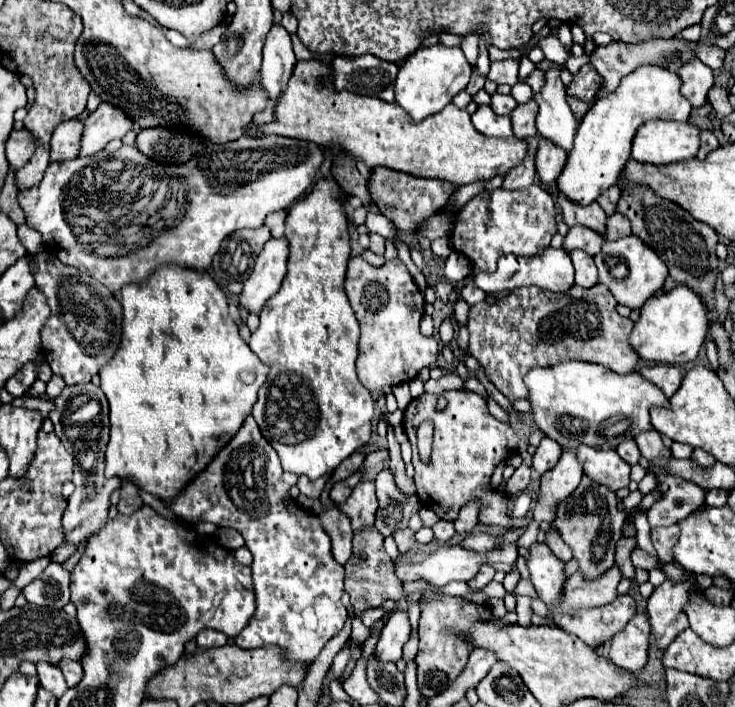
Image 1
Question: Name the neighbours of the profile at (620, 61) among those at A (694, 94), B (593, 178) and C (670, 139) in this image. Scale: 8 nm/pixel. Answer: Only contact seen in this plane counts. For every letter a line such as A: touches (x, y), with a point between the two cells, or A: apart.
A: touches (685, 63)
B: touches (635, 69)
C: apart

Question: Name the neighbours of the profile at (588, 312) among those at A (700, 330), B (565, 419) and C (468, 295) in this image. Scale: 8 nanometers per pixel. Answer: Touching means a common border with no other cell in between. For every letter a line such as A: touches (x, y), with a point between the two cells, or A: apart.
A: touches (630, 344)
B: touches (567, 361)
C: touches (477, 303)

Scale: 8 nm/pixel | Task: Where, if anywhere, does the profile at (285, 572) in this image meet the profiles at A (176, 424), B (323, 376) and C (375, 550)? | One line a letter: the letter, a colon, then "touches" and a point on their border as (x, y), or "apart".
A: touches (211, 461)
B: touches (272, 447)
C: touches (343, 577)

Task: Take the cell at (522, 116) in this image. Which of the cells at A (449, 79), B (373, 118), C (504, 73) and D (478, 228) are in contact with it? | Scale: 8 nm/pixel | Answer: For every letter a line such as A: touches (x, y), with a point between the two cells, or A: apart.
A: apart
B: touches (520, 138)
C: apart
D: apart

